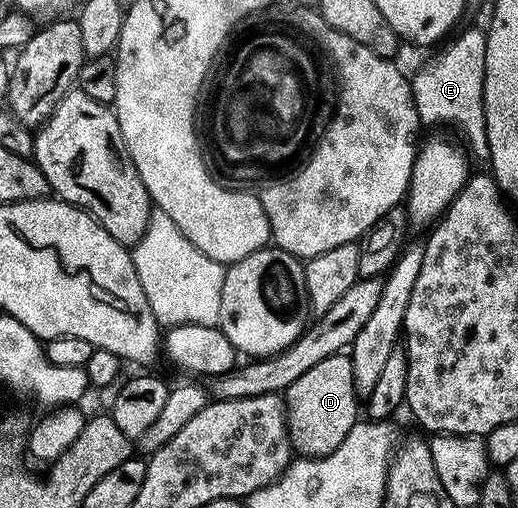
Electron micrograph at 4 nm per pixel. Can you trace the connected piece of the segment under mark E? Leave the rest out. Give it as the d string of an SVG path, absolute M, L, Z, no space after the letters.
M484 28L465 30L434 61L427 62L411 77L418 122L422 126L450 125L458 133L456 136L463 142L464 148L472 156L474 153L481 159L489 156L485 118L485 64L487 63L485 35Z

